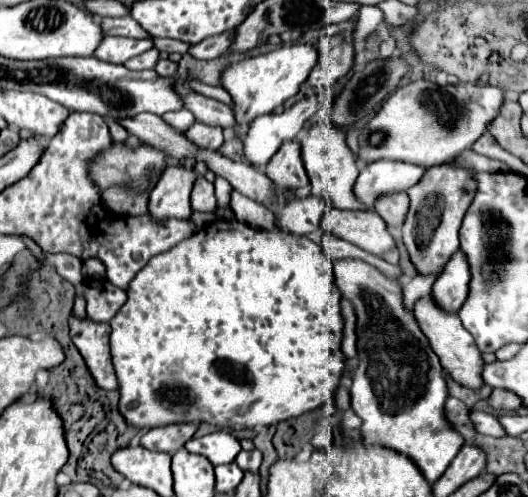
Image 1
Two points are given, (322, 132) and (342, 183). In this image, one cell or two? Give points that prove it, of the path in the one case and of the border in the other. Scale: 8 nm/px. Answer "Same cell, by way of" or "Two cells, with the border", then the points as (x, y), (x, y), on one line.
Same cell, by way of (332, 157)

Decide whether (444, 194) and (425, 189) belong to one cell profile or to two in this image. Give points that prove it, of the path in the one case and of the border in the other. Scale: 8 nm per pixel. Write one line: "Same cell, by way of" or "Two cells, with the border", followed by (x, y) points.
Same cell, by way of (435, 189)

